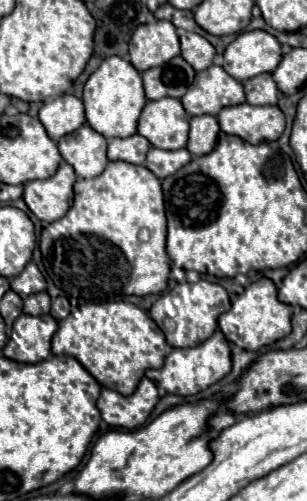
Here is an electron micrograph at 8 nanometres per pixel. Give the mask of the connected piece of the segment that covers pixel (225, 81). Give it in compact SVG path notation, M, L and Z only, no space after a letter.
M210 66L198 72L192 88L182 96L182 106L190 116L216 116L226 106L236 106L246 100L240 80L232 78L222 66Z

